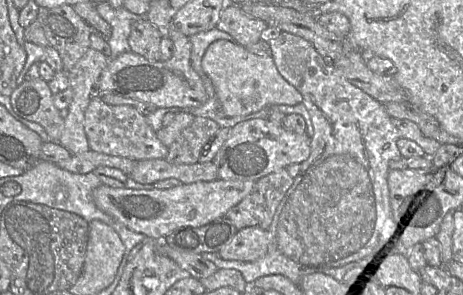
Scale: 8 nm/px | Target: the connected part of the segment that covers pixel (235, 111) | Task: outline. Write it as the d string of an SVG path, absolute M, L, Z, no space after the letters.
M213 42L202 58L202 69L214 85L225 117L246 116L271 105L296 105L303 101L301 93L281 76L271 55L251 53L236 42Z

